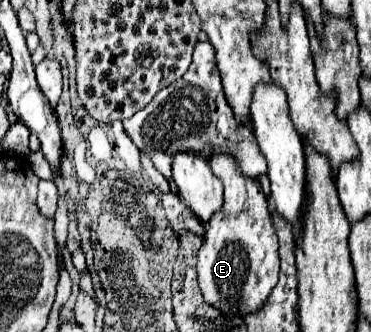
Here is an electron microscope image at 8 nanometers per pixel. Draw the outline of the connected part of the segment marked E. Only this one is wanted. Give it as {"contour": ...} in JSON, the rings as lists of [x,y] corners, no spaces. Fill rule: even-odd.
{"contour":[[[212,155],[210,167],[224,185],[224,205],[210,219],[198,251],[198,285],[204,301],[220,313],[250,315],[262,309],[278,283],[278,239],[258,181],[240,175],[236,159],[230,155]]]}

